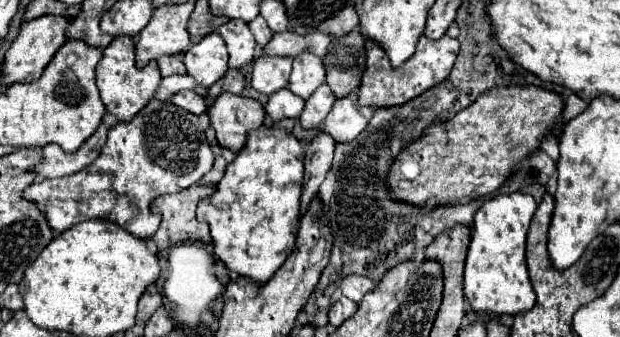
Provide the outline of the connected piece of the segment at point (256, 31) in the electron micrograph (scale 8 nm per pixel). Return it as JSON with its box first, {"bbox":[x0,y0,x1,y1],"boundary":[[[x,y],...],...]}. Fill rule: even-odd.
{"bbox":[248,16,274,46],"boundary":[[[262,16],[254,18],[254,20],[248,24],[248,28],[250,28],[250,32],[254,34],[254,38],[256,38],[256,42],[258,42],[260,46],[266,46],[266,44],[270,42],[270,36],[274,34],[274,32],[268,28],[266,20],[262,20]]]}

